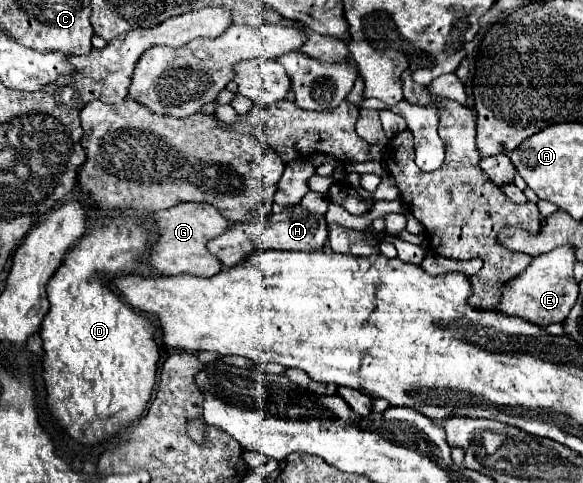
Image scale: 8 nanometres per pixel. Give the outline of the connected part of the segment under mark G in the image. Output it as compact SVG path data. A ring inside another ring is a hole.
M182 202L178 206L172 206L168 210L160 210L154 214L154 222L158 226L160 238L150 250L150 266L160 270L162 274L196 274L196 276L214 276L222 270L222 264L216 256L212 256L206 248L206 242L214 236L220 236L228 222L222 218L222 214L212 206L204 202Z

